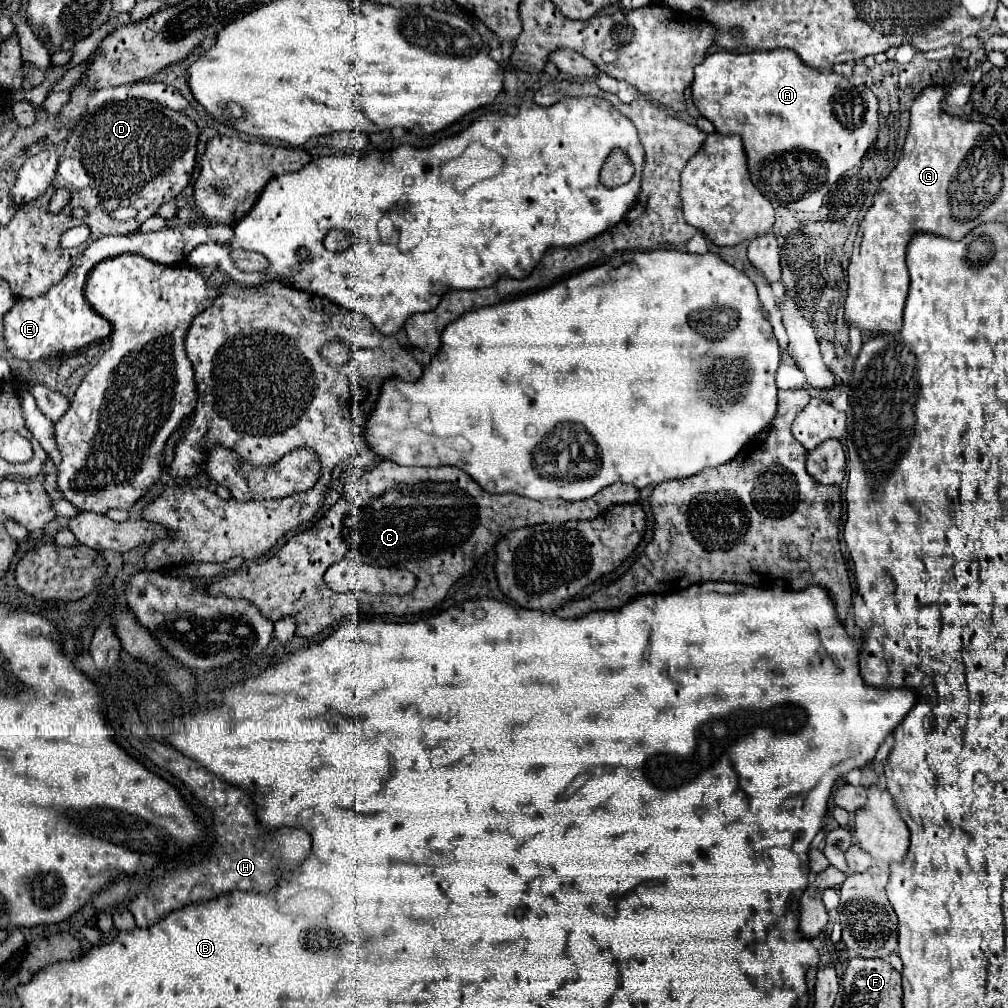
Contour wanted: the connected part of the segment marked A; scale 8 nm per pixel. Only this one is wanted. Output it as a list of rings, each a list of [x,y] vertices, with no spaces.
[[[787,48],[767,52],[715,52],[695,68],[691,100],[719,134],[739,134],[743,140],[747,168],[755,188],[771,204],[797,212],[817,212],[829,188],[839,176],[861,162],[879,132],[879,104],[867,86],[853,86],[845,76],[817,72]]]

